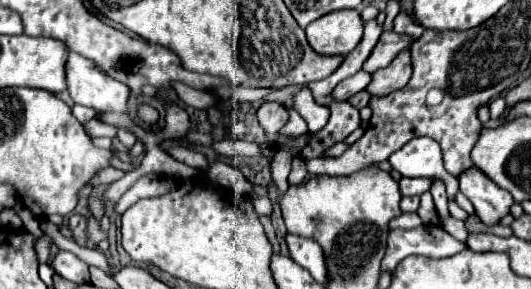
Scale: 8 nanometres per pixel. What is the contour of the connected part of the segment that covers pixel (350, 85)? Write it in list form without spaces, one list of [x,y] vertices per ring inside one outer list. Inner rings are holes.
[[[367,71],[355,73],[353,77],[341,81],[341,83],[335,87],[335,97],[337,97],[337,99],[349,99],[351,95],[363,91],[369,83],[371,83],[371,73],[367,73]]]

